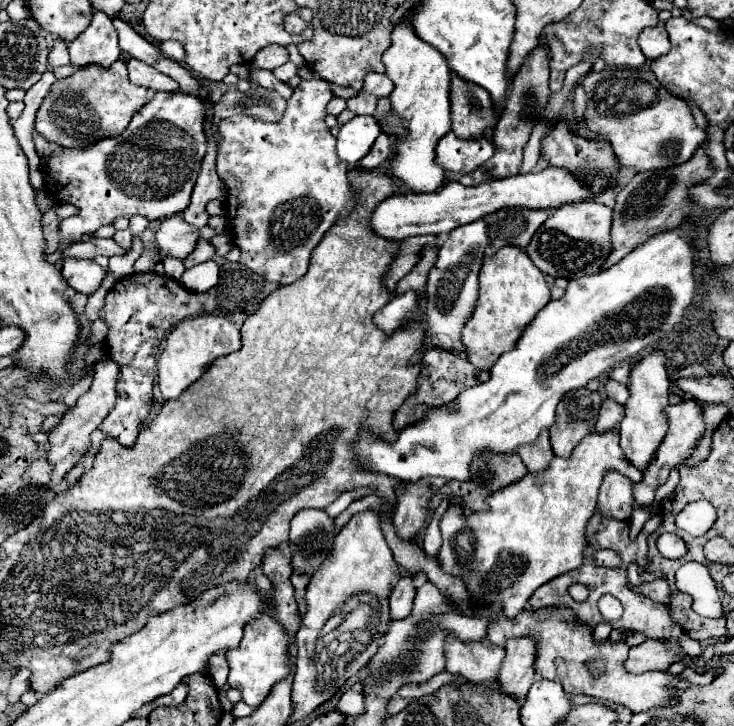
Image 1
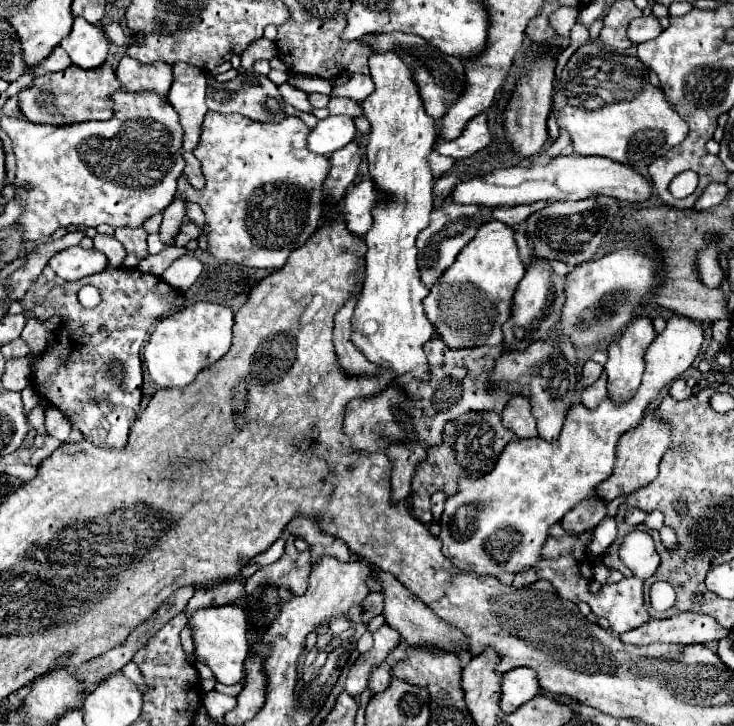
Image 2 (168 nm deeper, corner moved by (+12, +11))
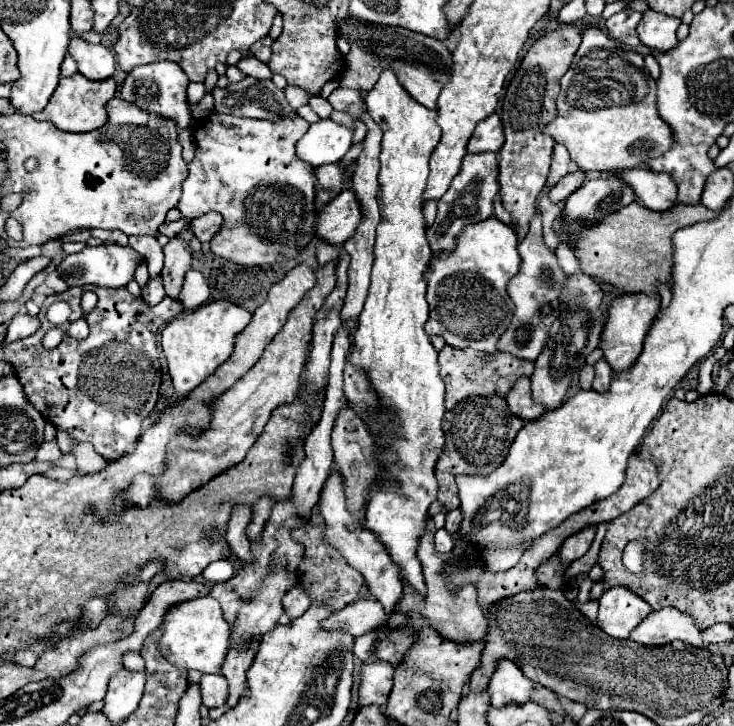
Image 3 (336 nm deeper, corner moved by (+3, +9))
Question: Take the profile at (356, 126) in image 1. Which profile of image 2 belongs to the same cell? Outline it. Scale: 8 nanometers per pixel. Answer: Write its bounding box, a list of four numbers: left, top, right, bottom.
[308,115,356,155]

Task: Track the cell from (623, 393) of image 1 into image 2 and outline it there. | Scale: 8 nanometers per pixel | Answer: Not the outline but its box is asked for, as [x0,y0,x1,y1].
[582,361,604,385]

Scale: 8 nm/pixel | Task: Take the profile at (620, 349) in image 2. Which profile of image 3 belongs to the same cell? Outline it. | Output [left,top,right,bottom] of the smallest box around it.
[599,293,661,371]

